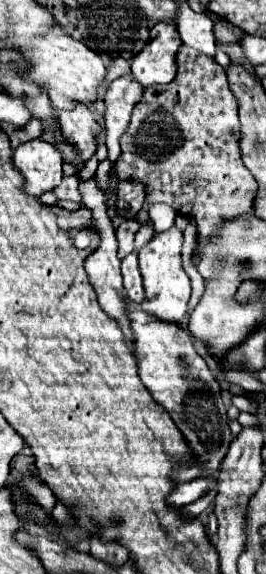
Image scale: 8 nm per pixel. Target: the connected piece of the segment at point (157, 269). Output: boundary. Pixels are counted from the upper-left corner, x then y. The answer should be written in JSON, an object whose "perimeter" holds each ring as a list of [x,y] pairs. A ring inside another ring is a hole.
{"perimeter":[[[171,227],[169,231],[157,233],[143,249],[139,249],[139,267],[145,287],[145,303],[141,303],[141,309],[159,321],[177,325],[185,317],[187,303],[191,297],[191,281],[181,267],[181,245],[183,245],[183,233]]]}

